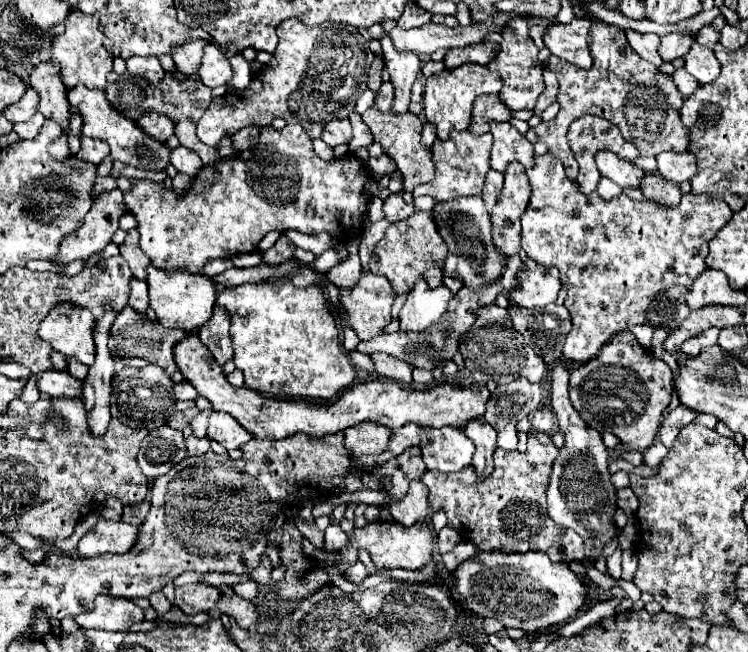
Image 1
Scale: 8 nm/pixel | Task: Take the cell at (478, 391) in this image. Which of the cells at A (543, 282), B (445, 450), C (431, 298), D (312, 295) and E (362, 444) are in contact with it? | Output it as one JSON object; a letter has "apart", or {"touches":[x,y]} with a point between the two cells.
{"A":"apart","B":{"touches":[442,425]},"C":"apart","D":{"touches":[254,390]},"E":{"touches":[367,421]}}

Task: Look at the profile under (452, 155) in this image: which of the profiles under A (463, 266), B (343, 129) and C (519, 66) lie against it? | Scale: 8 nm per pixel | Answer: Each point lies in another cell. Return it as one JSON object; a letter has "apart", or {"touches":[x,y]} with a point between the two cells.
{"A":{"touches":[457,198]},"B":"apart","C":"apart"}

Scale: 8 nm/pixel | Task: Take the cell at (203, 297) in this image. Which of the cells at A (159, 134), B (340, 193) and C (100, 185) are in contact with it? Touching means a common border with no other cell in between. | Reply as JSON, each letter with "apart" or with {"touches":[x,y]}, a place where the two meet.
{"A":"apart","B":{"touches":[175,269]},"C":"apart"}

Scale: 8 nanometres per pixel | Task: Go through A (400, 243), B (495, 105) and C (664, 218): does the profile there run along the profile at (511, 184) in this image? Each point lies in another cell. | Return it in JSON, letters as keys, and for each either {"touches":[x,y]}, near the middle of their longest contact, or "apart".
{"A":"apart","B":"apart","C":{"touches":[525,208]}}

